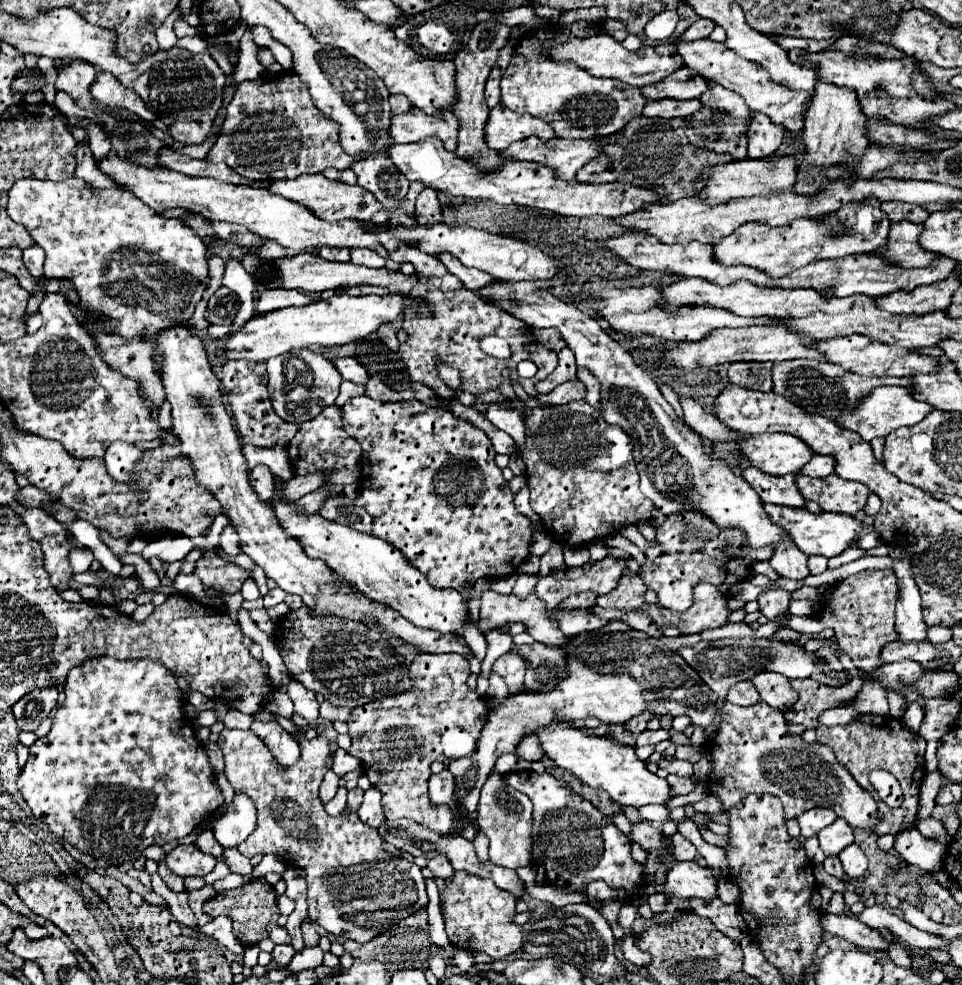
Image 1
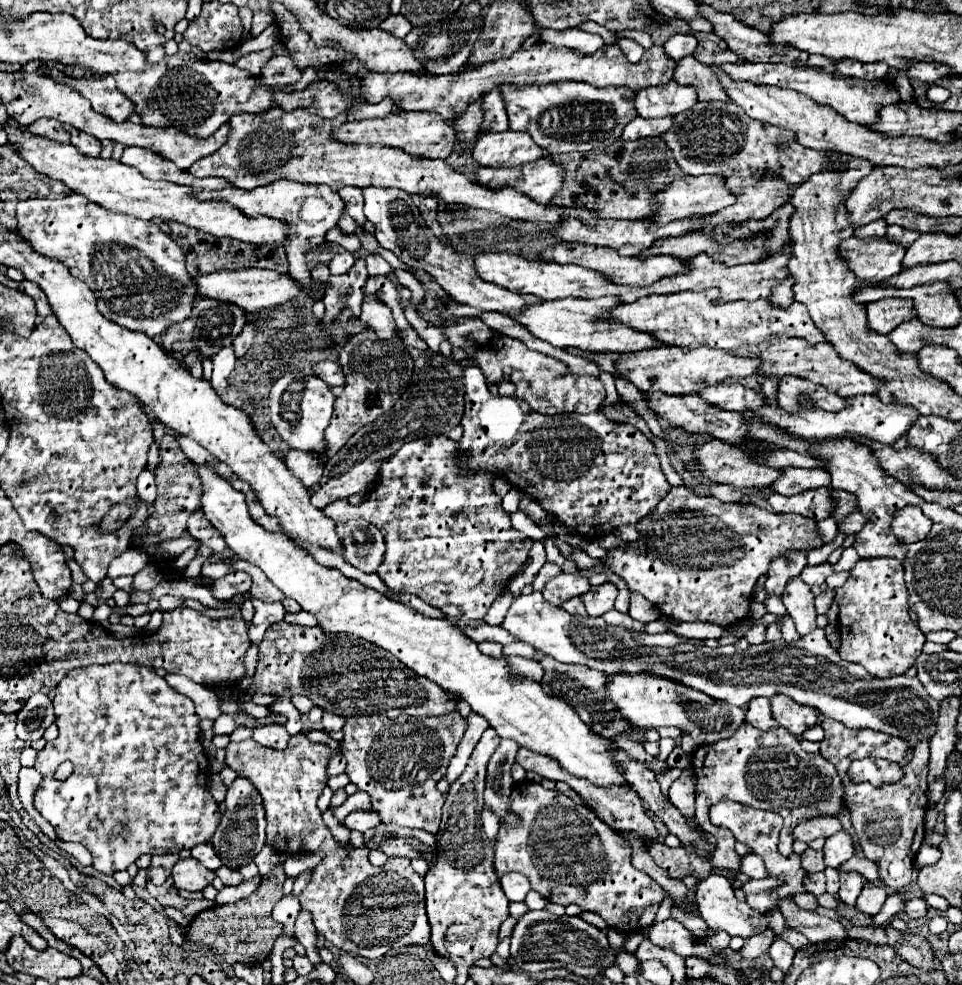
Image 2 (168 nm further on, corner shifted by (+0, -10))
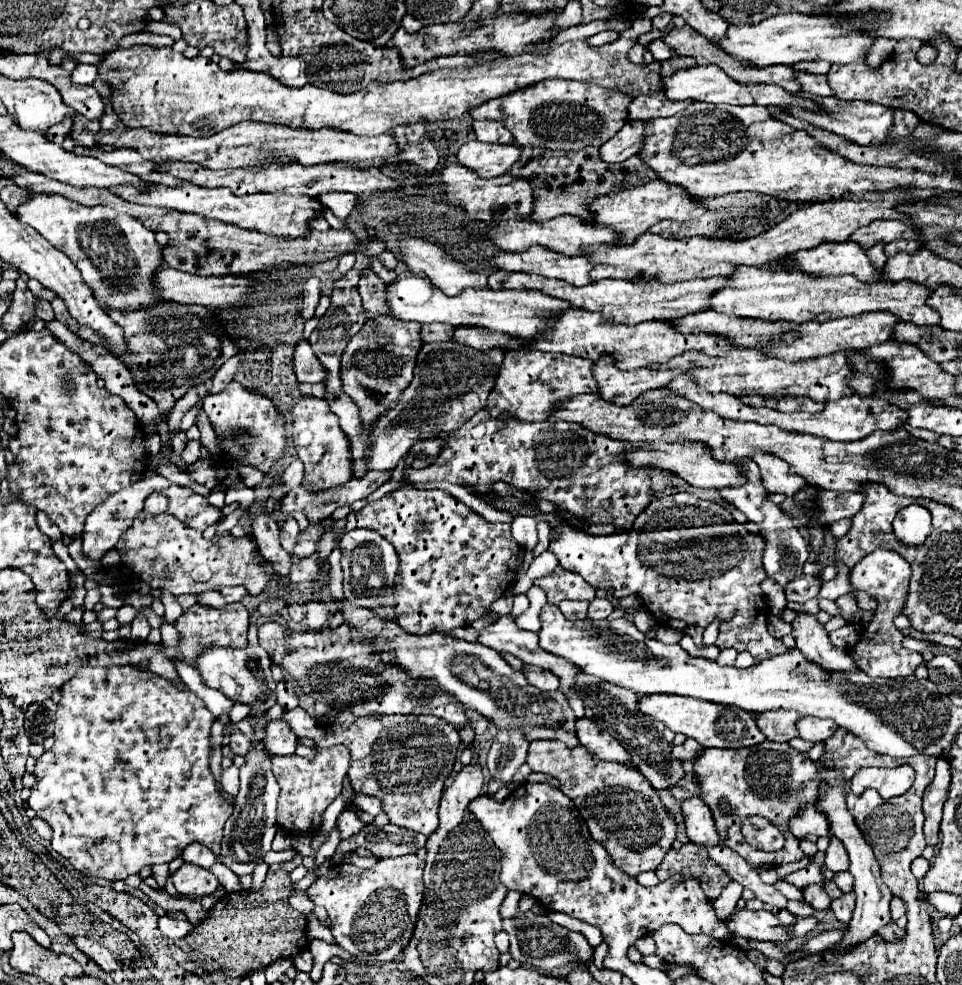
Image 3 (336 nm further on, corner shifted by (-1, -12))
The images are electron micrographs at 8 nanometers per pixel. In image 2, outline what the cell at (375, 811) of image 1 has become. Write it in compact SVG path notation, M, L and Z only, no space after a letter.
M369 809L369 811L353 811L353 813L349 813L345 817L345 825L349 829L359 831L359 833L375 829L379 823L381 823L381 819L379 819L377 811L373 811L373 809Z

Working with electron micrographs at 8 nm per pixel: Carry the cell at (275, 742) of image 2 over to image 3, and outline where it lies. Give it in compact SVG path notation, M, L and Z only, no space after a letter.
M278 719L278 721L268 723L266 749L272 755L294 755L296 753L296 743L298 743L298 737L286 721Z

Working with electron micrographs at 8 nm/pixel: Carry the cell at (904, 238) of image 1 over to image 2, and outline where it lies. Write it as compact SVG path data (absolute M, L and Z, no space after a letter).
M851 237L843 249L845 257L849 257L849 269L853 269L859 281L885 281L903 269L905 247L887 237Z

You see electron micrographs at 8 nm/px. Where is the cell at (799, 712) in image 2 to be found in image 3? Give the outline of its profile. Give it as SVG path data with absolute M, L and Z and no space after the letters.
M802 717L798 721L798 733L802 739L812 743L824 743L836 733L838 725L832 719L818 719L818 717Z

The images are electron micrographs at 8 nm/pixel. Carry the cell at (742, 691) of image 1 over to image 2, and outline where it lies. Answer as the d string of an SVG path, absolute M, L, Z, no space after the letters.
M755 697L753 701L749 701L743 707L745 713L745 721L757 729L773 729L777 727L777 723L771 717L771 709L769 709L769 699L767 697Z

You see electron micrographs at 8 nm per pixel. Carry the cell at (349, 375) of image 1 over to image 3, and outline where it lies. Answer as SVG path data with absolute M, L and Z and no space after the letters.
M300 339L292 357L292 365L294 365L294 373L298 381L304 383L320 383L326 375L322 365L318 363L318 357L314 355L310 343L306 339Z

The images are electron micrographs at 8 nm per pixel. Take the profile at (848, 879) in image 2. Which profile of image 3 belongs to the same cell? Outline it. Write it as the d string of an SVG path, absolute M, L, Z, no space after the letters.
M848 893L848 895L842 895L840 899L834 899L832 901L832 911L836 915L836 919L840 923L848 923L852 919L852 911L854 911L854 893Z

